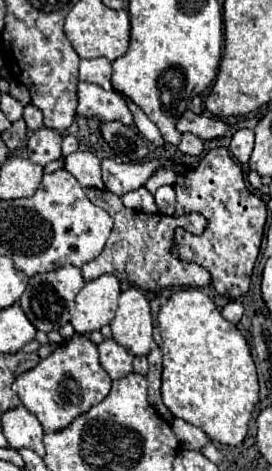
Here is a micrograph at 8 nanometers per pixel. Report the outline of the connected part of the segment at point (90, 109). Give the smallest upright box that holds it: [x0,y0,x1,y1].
[78,83,134,125]

